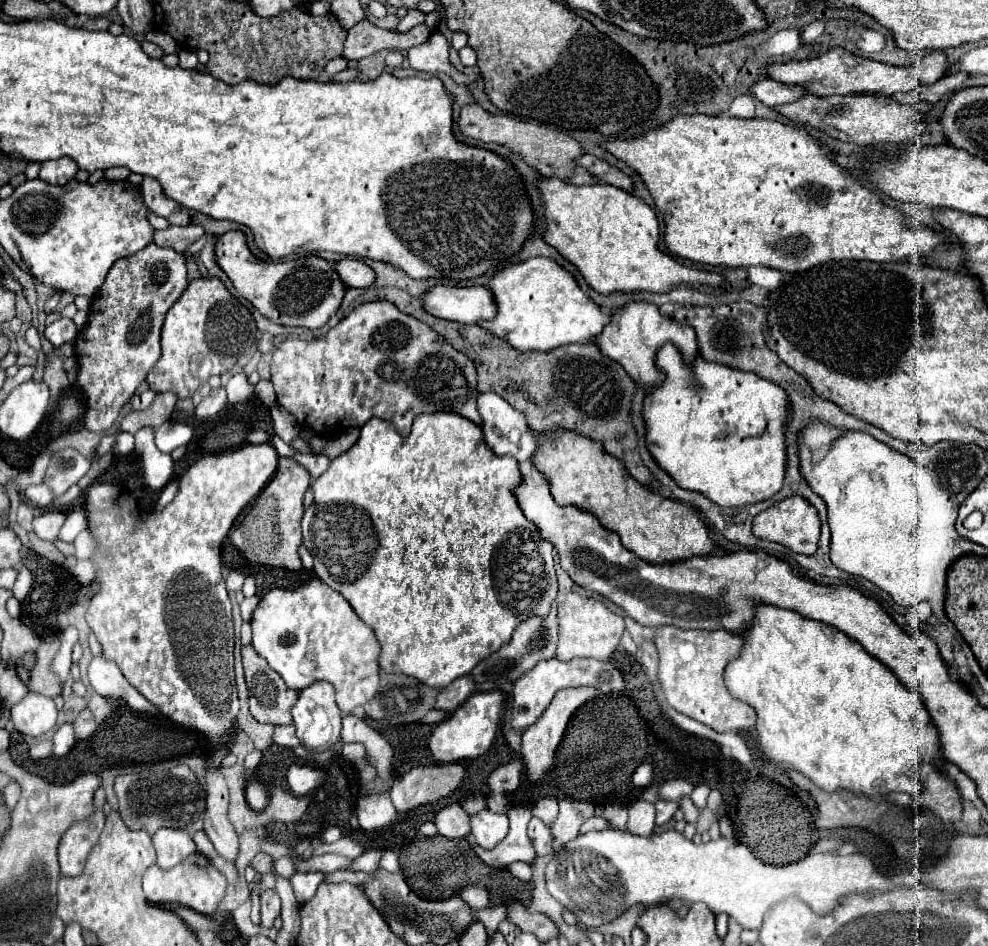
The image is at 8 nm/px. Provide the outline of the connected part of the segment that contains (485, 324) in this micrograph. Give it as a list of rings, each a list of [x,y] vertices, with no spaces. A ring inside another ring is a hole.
[[[528,257],[526,261],[506,265],[500,269],[490,281],[488,289],[494,295],[496,301],[496,315],[490,321],[480,321],[478,327],[486,329],[490,335],[496,335],[498,339],[510,343],[518,351],[550,351],[560,345],[568,343],[592,343],[594,335],[600,335],[604,325],[608,323],[610,315],[604,315],[600,307],[578,287],[574,277],[562,269],[556,261],[548,257]]]

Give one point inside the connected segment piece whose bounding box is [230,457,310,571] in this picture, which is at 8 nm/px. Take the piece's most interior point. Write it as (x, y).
(270, 533)

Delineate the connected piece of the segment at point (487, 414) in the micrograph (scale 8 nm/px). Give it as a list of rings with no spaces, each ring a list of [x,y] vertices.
[[[480,393],[478,411],[484,419],[484,425],[482,425],[484,439],[496,451],[496,455],[512,455],[518,461],[532,459],[532,455],[536,453],[536,449],[540,445],[540,437],[538,437],[538,433],[534,433],[534,429],[528,425],[526,417],[518,409],[514,409],[508,401],[504,401],[496,393]]]

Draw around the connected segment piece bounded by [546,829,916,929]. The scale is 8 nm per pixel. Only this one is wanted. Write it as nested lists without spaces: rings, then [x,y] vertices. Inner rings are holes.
[[[604,829],[592,831],[586,835],[578,835],[570,849],[560,851],[552,863],[546,867],[546,889],[548,893],[558,899],[564,907],[573,912],[588,928],[597,928],[602,923],[608,923],[622,915],[630,905],[654,905],[654,903],[670,903],[672,899],[682,899],[684,903],[706,903],[712,913],[728,913],[746,929],[760,929],[762,917],[772,907],[772,903],[792,895],[798,891],[802,901],[806,901],[814,911],[830,911],[836,905],[836,899],[856,893],[856,891],[888,891],[898,885],[912,885],[916,877],[910,873],[896,873],[896,875],[882,875],[874,863],[864,855],[834,855],[834,853],[810,853],[804,859],[774,867],[766,865],[752,855],[752,851],[744,843],[736,843],[734,839],[716,839],[708,843],[694,843],[686,839],[678,831],[666,831],[662,835],[652,837],[636,837],[628,835],[620,829]]]

